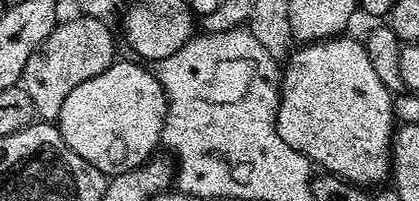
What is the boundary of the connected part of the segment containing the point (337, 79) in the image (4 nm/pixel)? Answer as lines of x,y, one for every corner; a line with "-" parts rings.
336,37
320,39
300,46
281,71
281,90
279,92
279,112
275,118
275,127
279,130
281,141
306,159
311,160
316,168
338,175
349,183
368,185
382,184
391,173
389,148
397,120
393,110
393,94
381,83
369,61
369,53
358,39

